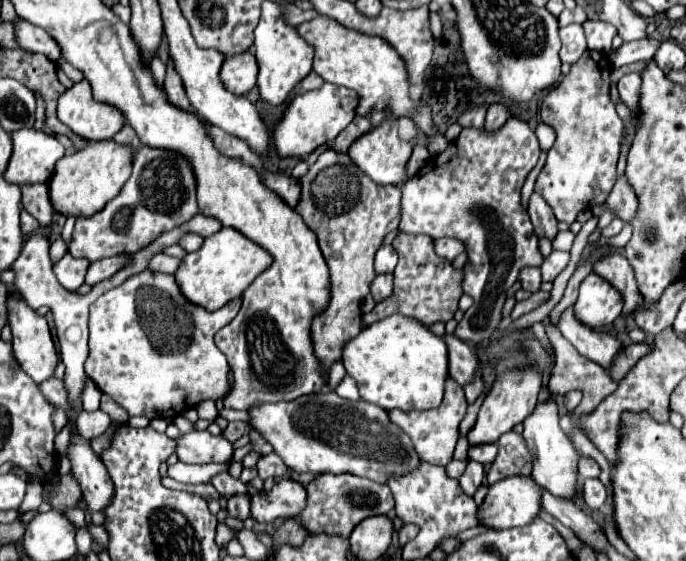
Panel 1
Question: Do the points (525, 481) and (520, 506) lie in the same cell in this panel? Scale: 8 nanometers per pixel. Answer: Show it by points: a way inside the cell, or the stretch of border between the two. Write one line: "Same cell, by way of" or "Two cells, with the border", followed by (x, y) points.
Same cell, by way of (526, 494)

